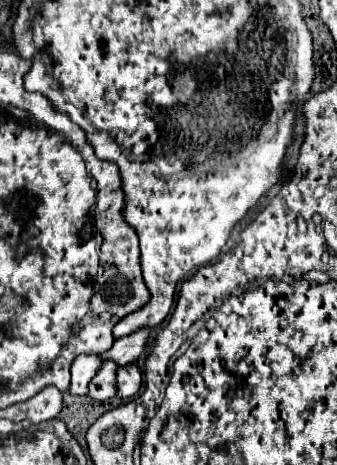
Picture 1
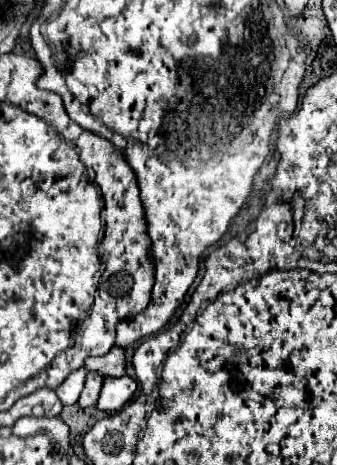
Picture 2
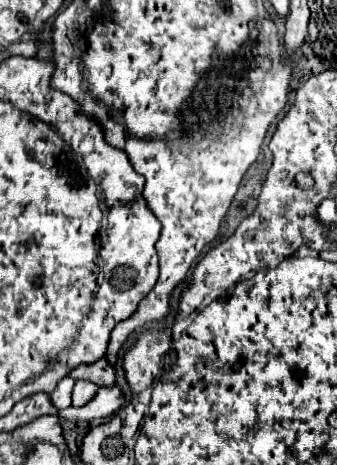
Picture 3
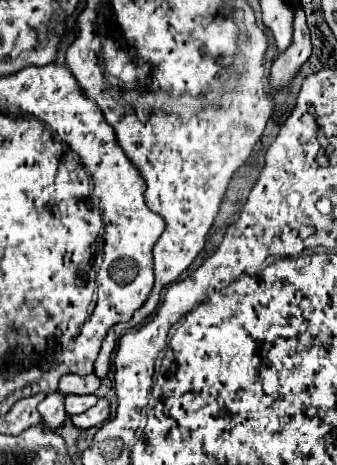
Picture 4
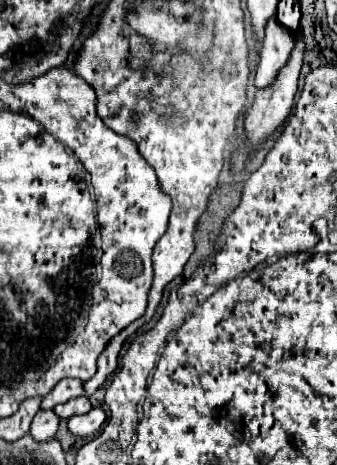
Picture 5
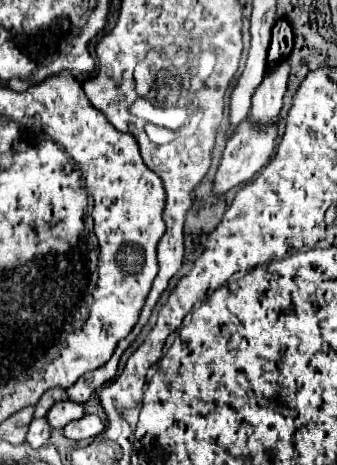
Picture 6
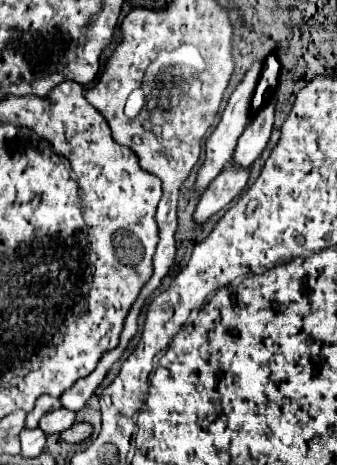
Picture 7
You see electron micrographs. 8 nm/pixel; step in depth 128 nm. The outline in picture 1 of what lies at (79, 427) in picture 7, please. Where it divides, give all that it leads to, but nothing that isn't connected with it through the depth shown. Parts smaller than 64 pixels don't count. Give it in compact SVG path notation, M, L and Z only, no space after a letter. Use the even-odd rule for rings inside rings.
M130 364L128 368L118 368L118 396L130 398L140 392L142 386L142 370L138 364Z

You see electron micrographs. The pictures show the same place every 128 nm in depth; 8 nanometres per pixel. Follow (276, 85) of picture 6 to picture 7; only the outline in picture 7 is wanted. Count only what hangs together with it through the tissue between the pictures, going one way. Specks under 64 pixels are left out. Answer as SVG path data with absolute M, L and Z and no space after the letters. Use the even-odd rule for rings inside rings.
M272 96L272 104L266 104L264 108L260 108L260 112L256 112L256 116L252 116L248 126L244 128L232 158L238 166L244 166L244 168L250 166L266 148L272 134L274 110L276 110L276 96Z

